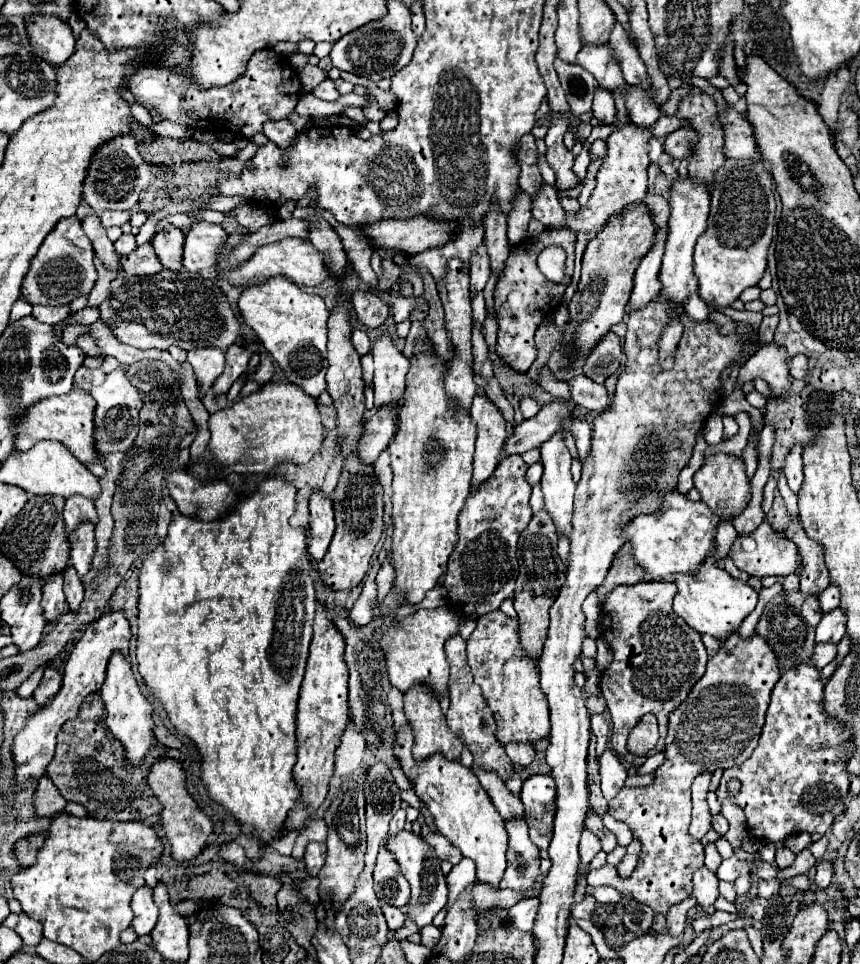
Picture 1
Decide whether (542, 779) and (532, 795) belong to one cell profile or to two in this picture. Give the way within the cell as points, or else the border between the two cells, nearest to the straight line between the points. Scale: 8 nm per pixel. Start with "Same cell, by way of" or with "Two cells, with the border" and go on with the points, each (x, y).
Same cell, by way of (540, 789)

